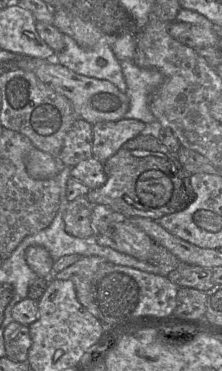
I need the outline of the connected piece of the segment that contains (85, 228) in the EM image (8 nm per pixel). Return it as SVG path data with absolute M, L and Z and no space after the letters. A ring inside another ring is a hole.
M79 196L69 201L63 215L65 231L77 238L87 238L93 235L91 215L94 205L86 196Z

